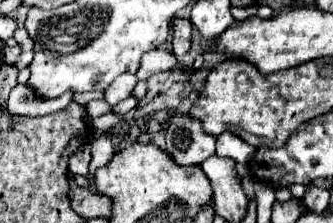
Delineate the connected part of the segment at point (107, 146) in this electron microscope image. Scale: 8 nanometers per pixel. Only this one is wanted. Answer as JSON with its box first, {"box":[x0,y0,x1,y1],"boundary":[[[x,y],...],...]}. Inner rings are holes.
{"box":[89,136,115,174],"boundary":[[[109,136],[97,138],[91,144],[91,150],[93,150],[93,160],[91,160],[91,168],[89,168],[90,174],[94,174],[97,168],[105,166],[111,160],[111,156],[115,154],[115,146],[113,146],[113,142],[111,142]]]}

